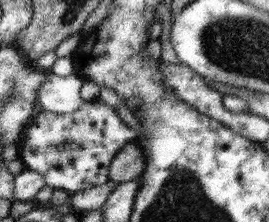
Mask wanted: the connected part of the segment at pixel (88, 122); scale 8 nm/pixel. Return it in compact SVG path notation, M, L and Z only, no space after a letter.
M99 99L84 101L80 108L68 114L37 111L24 129L18 157L25 169L40 173L48 187L76 193L108 183L112 159L136 137L137 134L120 118L114 106Z

